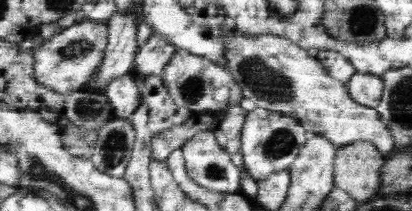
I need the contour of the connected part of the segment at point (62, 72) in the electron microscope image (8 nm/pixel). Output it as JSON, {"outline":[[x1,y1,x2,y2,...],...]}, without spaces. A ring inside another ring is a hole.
{"outline":[[84,19,71,25,64,25,49,37,42,37,31,44,32,72,29,77,34,84,58,96,70,96,81,90,83,84,98,68,108,44,110,27,107,22]]}

